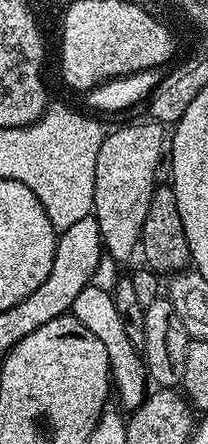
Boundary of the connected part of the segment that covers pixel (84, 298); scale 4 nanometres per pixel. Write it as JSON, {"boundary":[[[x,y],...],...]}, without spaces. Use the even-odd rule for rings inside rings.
{"boundary":[[[87,285],[75,298],[72,314],[76,316],[85,328],[89,328],[95,336],[99,337],[107,349],[109,358],[110,379],[115,391],[115,396],[122,400],[128,411],[134,411],[145,401],[149,387],[148,370],[145,366],[144,355],[140,349],[131,344],[131,340],[124,331],[122,317],[115,307],[112,293],[107,293],[93,285]]]}

